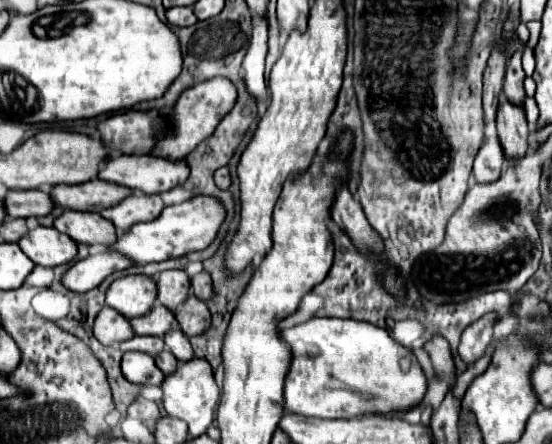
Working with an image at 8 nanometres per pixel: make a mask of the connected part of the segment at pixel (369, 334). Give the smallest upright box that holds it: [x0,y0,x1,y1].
[282,318,426,418]

